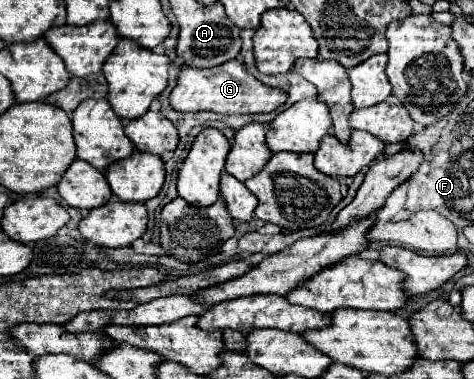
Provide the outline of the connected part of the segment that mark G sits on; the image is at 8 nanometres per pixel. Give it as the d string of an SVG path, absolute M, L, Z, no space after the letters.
M230 60L208 70L182 68L178 84L170 94L170 106L178 112L212 110L218 114L260 114L272 112L286 102L286 92L258 82L240 60Z

